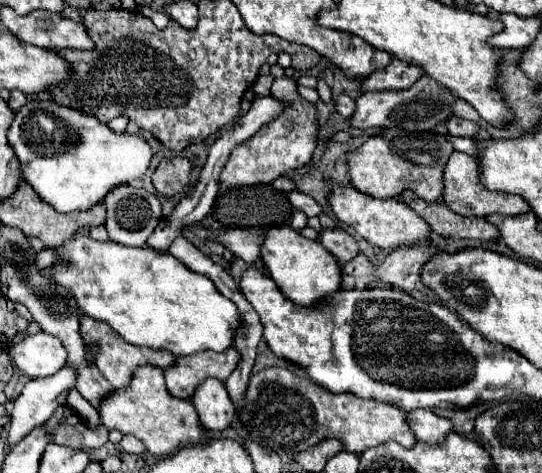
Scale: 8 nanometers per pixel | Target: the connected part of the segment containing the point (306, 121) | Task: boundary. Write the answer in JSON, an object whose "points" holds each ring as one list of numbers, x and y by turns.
{"points":[[274,65,270,69,270,73,274,75,274,85,270,89,270,95,278,101,284,103,285,111,276,117,274,121,266,123,260,131,258,131,258,143,240,143,226,167,222,169,220,175,220,187,222,189,230,189,230,187,246,187,246,185,268,185,274,179,278,179,282,173,290,171,290,169,298,169,310,163,312,153,316,149,316,139,318,139,318,113,314,103,306,101,304,97,298,95,298,85,294,79,284,77,284,69,280,65]]}

